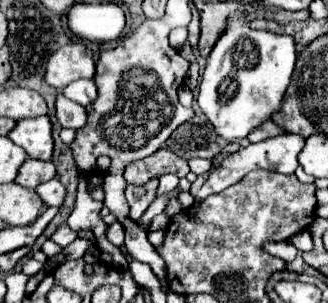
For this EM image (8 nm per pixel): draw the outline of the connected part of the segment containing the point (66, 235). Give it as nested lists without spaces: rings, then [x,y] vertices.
[[[61,224],[61,226],[55,230],[55,234],[51,236],[51,240],[57,242],[59,246],[69,246],[75,238],[77,238],[77,232],[71,230],[67,224]]]

